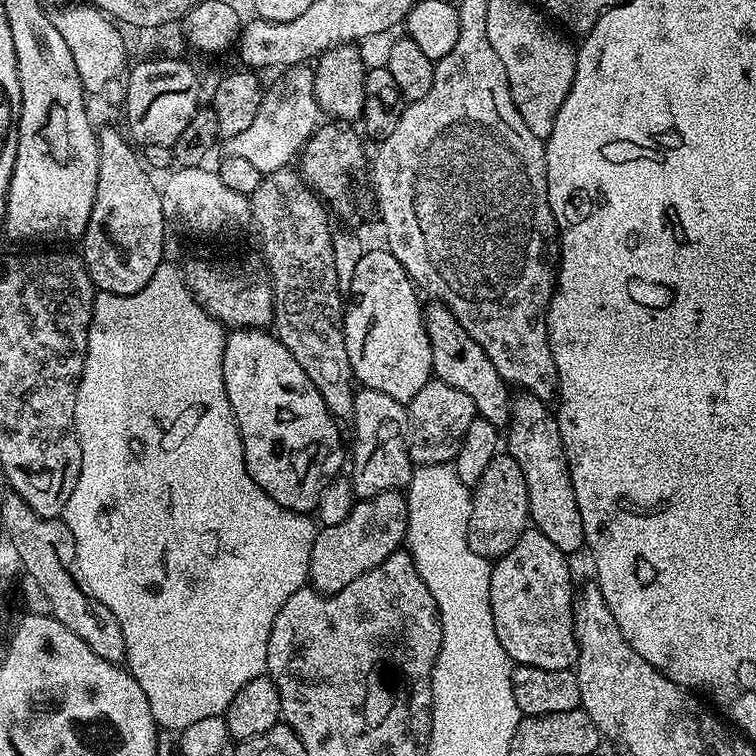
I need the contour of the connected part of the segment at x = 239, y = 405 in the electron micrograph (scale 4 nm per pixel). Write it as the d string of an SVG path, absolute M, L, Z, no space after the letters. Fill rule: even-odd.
M237 328L225 335L222 378L242 438L250 478L282 507L291 512L311 513L322 490L335 476L341 475L343 468L340 467L346 464L346 444L340 441L341 425L330 414L326 402L322 402L322 394L318 394L314 382L306 378L306 370L294 362L294 354L290 354L271 331L258 328Z

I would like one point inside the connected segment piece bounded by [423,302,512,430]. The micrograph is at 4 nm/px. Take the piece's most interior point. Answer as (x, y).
(457, 360)

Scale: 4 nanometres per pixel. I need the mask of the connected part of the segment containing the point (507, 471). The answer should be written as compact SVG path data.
M497 454L490 462L490 466L486 466L486 474L482 474L482 478L474 485L470 522L468 523L470 550L474 550L474 554L486 557L489 562L495 561L509 552L529 524L526 478L522 478L522 470L518 470L518 462L514 462L512 456Z

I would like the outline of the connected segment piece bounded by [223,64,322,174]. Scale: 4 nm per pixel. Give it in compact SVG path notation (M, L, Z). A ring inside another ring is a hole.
M304 64L283 69L271 85L267 85L254 122L242 134L223 141L224 152L234 158L249 160L261 174L289 167L299 157L300 149L312 137L322 120L320 103L314 94L313 69ZM292 160L292 161L291 161Z

